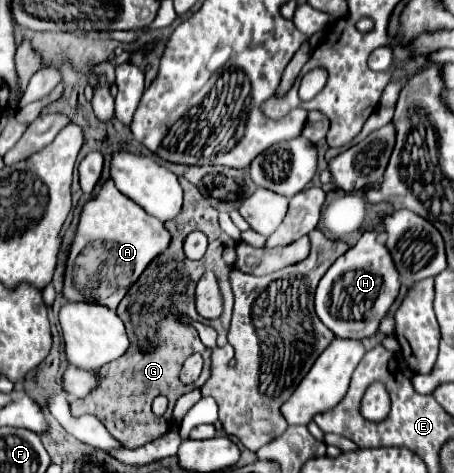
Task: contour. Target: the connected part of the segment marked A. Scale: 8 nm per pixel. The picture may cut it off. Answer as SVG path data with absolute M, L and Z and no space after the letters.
M105 180L101 190L83 204L67 256L67 260L73 262L65 262L65 298L69 302L99 302L115 310L151 258L167 250L167 242L171 242L169 236L163 222L121 194L111 180Z

